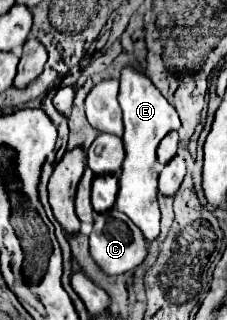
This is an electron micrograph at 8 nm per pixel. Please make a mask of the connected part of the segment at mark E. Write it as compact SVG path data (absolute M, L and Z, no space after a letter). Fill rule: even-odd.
M132 67L122 69L120 77L120 95L118 95L122 113L124 113L124 149L126 159L118 179L118 199L116 209L126 213L144 233L148 241L156 239L160 233L160 209L158 209L158 171L154 169L157 155L156 149L162 137L180 127L180 119L176 109L160 95L160 91L152 85L152 81L138 73Z

